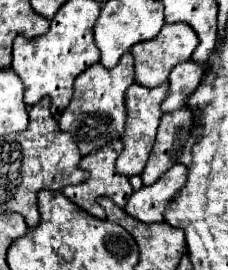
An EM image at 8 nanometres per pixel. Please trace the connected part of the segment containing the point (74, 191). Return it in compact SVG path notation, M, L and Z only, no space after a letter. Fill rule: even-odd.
M116 140L114 144L108 144L108 146L104 146L104 148L96 150L96 152L92 152L92 154L88 154L88 156L84 156L78 166L84 168L84 170L88 170L88 172L90 172L90 178L88 178L86 182L78 184L78 186L66 186L62 192L64 192L74 204L78 204L82 210L86 210L88 214L92 214L92 216L96 216L96 218L106 218L104 208L96 202L100 196L108 196L116 206L124 208L124 204L128 202L128 196L132 196L134 190L132 190L128 178L122 176L122 174L118 174L116 168L114 168L116 158L120 156L120 152L122 152L122 142Z

